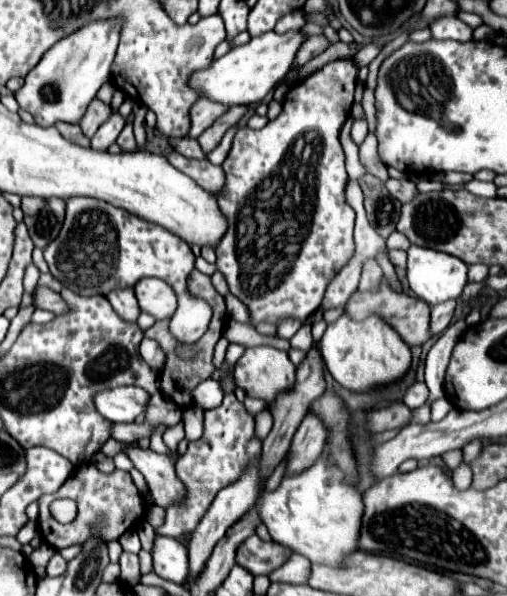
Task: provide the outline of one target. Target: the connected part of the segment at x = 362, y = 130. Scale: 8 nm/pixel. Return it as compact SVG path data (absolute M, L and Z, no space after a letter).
M357 119L357 121L353 123L353 129L351 129L351 137L353 137L353 141L355 141L357 145L361 145L361 143L363 143L363 139L367 137L367 134L367 123L365 123L365 121L361 121L361 119Z

